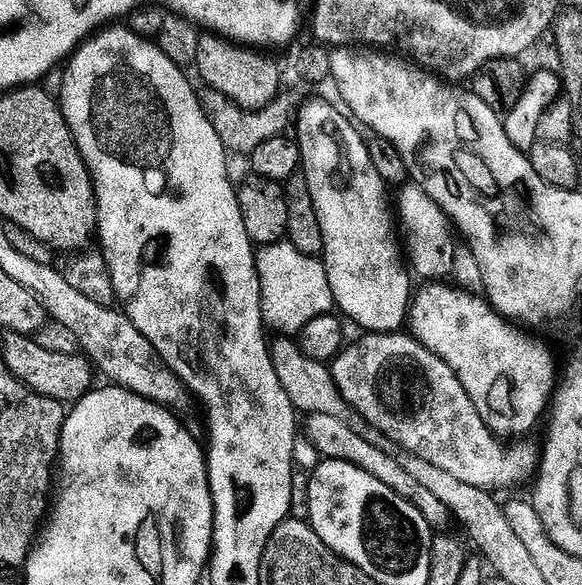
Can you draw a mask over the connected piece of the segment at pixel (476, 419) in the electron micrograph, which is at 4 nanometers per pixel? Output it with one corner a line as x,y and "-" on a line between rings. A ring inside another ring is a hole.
459,382
456,386
456,392
458,392
458,408
460,408
460,460
456,464
456,458
454,456
454,464
446,464
441,470
448,472
455,479
460,480
462,484
468,484
476,486
480,490
485,490
489,492
497,492
502,488
508,486
520,486
523,482
531,483
533,479
537,477
538,467
540,464
540,456
542,453
541,447
539,445
535,446
532,442
524,442
528,440
512,440
512,442
507,446
507,441
501,440
489,430
487,424
482,420
480,415
480,410
475,406
470,400
468,393
462,388
462,384

